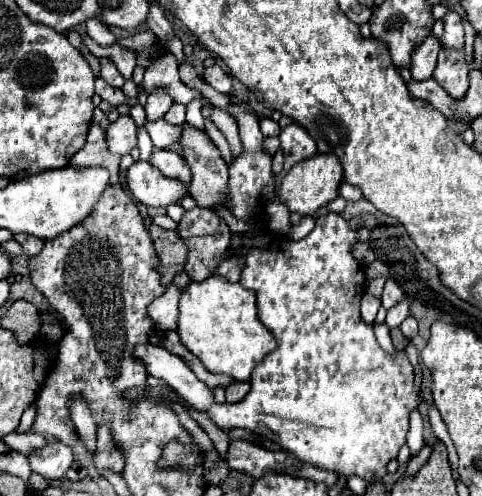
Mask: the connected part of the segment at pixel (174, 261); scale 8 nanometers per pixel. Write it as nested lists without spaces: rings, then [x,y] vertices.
[[[149,226],[149,234],[159,252],[159,266],[163,272],[163,284],[171,284],[179,272],[185,270],[187,244],[179,238],[177,230],[165,230],[161,226]]]

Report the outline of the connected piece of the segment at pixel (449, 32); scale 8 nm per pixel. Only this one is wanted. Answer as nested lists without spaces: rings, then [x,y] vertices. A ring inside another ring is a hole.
[[[447,13],[443,18],[443,22],[444,33],[443,38],[441,38],[441,44],[443,44],[443,48],[461,50],[465,41],[461,17],[457,13]]]

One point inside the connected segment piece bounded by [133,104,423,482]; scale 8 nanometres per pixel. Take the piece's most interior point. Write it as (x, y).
(329, 394)

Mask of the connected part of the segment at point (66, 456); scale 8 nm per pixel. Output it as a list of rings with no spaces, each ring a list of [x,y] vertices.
[[[49,440],[47,448],[39,456],[29,458],[31,470],[45,476],[47,480],[63,480],[67,470],[73,464],[73,452],[65,444],[59,444],[59,440]]]

